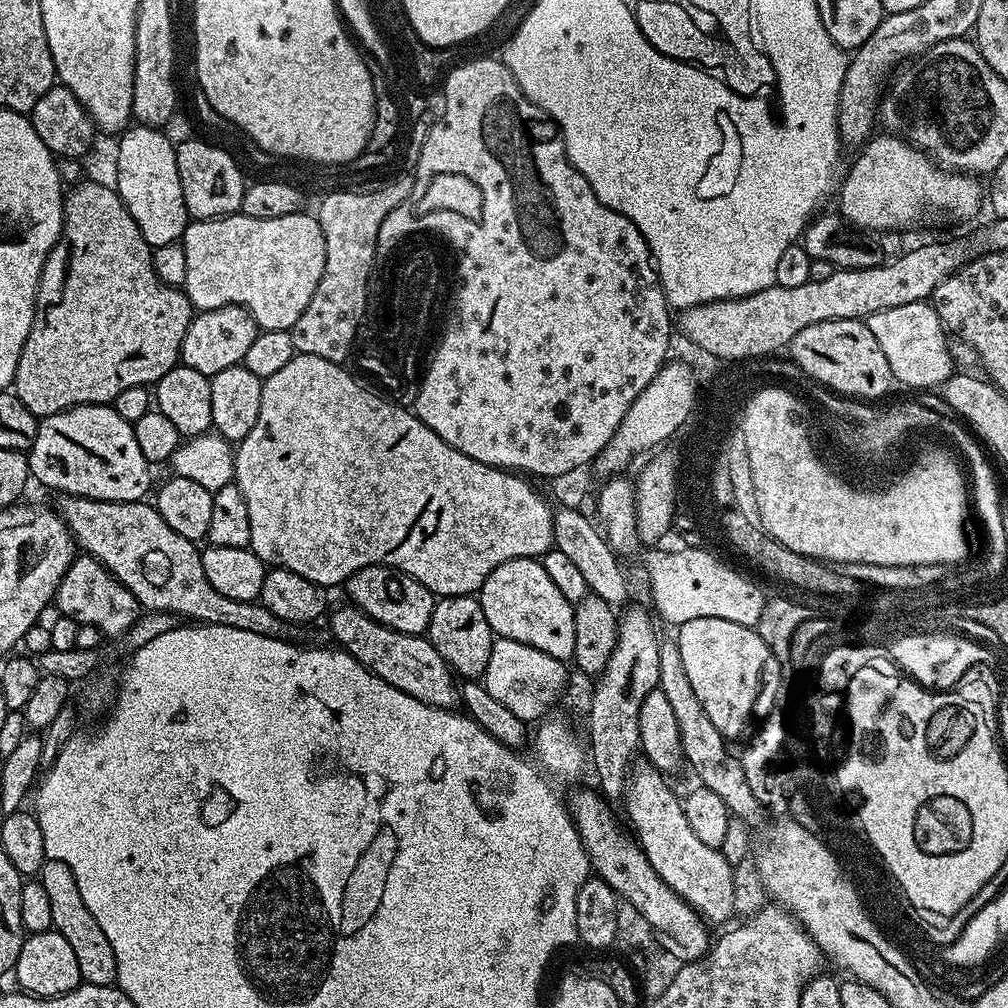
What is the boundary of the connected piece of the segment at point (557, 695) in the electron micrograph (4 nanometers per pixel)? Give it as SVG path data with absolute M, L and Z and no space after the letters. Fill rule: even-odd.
M497 637L491 646L490 661L482 677L487 692L519 720L527 724L542 720L550 708L561 698L568 682L567 665L550 654L534 649L514 639Z

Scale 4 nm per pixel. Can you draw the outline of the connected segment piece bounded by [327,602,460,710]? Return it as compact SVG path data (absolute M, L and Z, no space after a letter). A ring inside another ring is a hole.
M348 602L345 605L345 608L334 609L332 617L330 617L331 612L327 617L327 620L329 619L328 624L332 627L332 636L337 640L333 641L343 651L350 653L358 662L362 662L362 666L366 666L366 670L370 670L374 676L382 678L382 682L390 682L390 686L402 690L402 694L410 694L412 698L418 698L418 702L426 702L435 708L449 710L457 707L460 700L457 677L442 658L442 654L438 654L438 650L434 650L434 646L428 640L427 635L415 636L414 634L406 634L393 628L387 628L382 622L370 618L355 604Z

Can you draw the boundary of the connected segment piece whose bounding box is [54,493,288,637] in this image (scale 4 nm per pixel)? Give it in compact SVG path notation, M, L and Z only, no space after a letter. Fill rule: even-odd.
M64 493L56 500L54 510L66 522L77 545L120 580L145 611L169 612L197 623L229 626L267 637L287 633L287 624L259 601L239 602L214 590L202 567L199 547L170 529L155 505L144 500L92 500Z

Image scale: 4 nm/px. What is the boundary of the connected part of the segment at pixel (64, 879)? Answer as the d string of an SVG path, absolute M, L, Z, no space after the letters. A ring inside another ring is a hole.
M46 859L44 865L41 866L38 879L50 901L52 928L58 934L62 934L62 938L66 938L66 943L74 949L74 958L78 958L81 981L94 986L115 985L114 950L110 950L110 941L106 938L106 933L102 931L102 926L98 926L94 914L90 914L86 902L82 902L78 882L74 882L74 873L70 871L70 866L66 866L66 862Z

